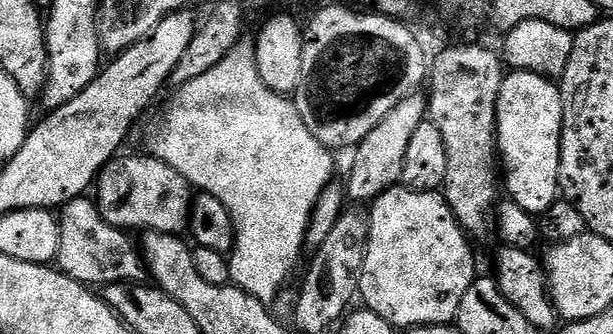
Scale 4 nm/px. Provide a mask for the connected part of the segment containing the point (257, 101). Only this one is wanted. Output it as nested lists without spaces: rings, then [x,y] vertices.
[[[243,35],[239,43],[227,51],[223,63],[215,63],[211,71],[199,75],[199,79],[191,79],[191,83],[180,86],[176,92],[157,129],[152,156],[175,167],[194,190],[215,195],[215,199],[227,207],[235,235],[233,251],[228,254],[229,280],[238,289],[247,291],[247,295],[272,306],[285,280],[292,275],[301,249],[306,248],[305,236],[315,203],[334,180],[334,154],[307,131],[307,123],[303,123],[296,104],[286,94],[271,91],[271,87],[259,79],[257,46],[252,36]]]

